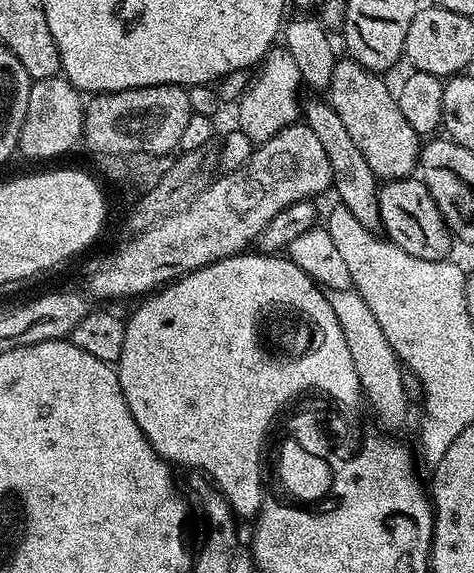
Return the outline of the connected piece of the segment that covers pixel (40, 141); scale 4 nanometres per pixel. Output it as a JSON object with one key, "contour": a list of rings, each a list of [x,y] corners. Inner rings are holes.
{"contour":[[[61,74],[35,79],[28,93],[28,113],[20,129],[18,151],[30,159],[54,159],[84,139],[84,99],[78,88]],[[82,98],[82,99],[81,99]]]}

